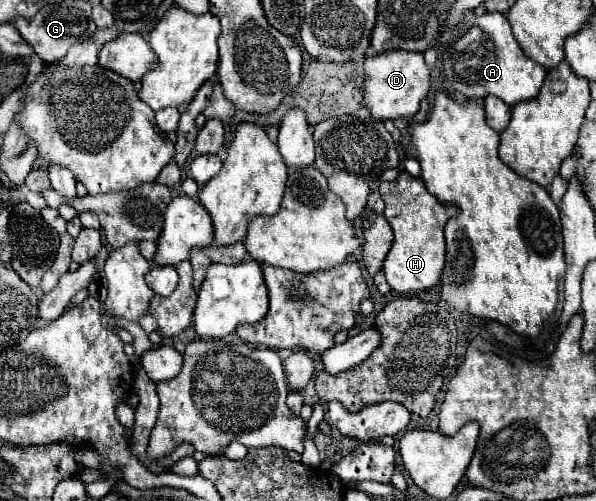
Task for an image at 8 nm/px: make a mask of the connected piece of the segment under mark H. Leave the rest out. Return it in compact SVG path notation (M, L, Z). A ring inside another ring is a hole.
M401 172L393 182L381 182L379 194L385 202L385 218L389 220L395 240L385 258L383 272L387 276L389 286L399 294L421 292L437 286L439 276L445 266L445 236L443 228L449 218L457 216L459 210L453 204L439 204L425 188L421 178L411 176L409 172Z

